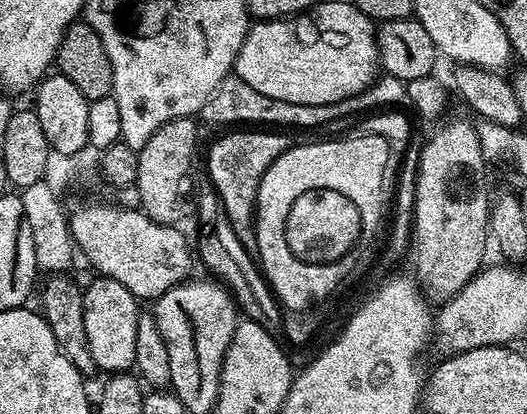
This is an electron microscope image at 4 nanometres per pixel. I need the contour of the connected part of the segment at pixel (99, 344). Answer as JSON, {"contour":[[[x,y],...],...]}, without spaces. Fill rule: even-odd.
{"contour":[[[99,275],[93,276],[88,289],[83,290],[84,318],[86,319],[86,343],[90,343],[90,355],[94,355],[97,370],[115,375],[131,370],[135,366],[134,343],[138,343],[138,319],[142,312],[138,298],[118,279]]]}

